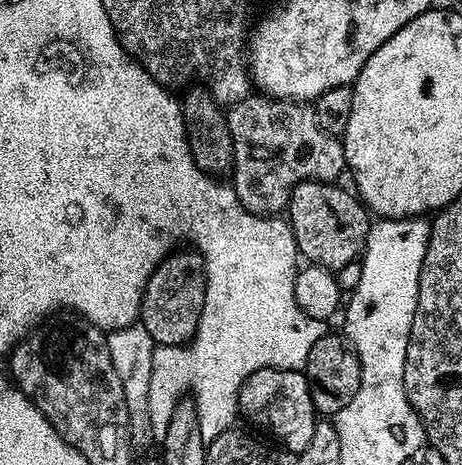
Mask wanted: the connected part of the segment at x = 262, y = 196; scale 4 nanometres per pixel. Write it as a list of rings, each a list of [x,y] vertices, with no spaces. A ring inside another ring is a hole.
[[[251,94],[240,102],[229,105],[226,112],[228,130],[234,139],[234,166],[232,187],[240,202],[257,216],[273,216],[287,211],[294,187],[305,180],[334,182],[346,168],[341,139],[330,136],[316,122],[316,114],[309,103],[280,100],[265,94]]]

